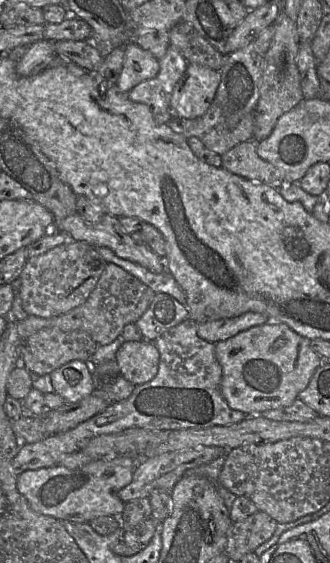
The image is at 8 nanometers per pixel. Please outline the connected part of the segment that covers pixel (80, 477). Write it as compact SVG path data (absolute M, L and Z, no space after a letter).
M113 455L95 459L76 469L55 465L37 470L28 470L17 477L16 487L28 501L30 507L45 516L75 523L89 523L100 516L118 517L122 514L125 503L118 497L118 492L131 483L138 462L131 455Z

